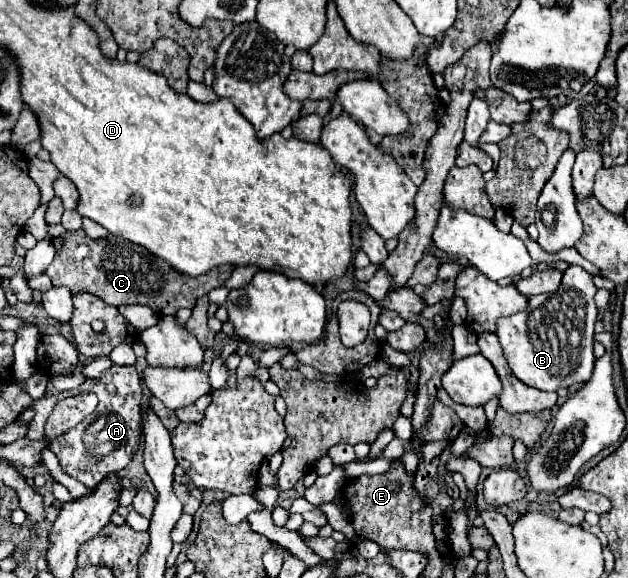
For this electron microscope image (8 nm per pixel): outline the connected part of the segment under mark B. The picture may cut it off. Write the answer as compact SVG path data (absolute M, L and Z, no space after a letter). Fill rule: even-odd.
M569 266L563 272L561 286L551 294L529 298L525 312L517 312L497 320L495 334L507 358L511 372L527 386L555 392L561 386L573 386L591 378L593 356L593 326L597 320L595 284L581 266Z

